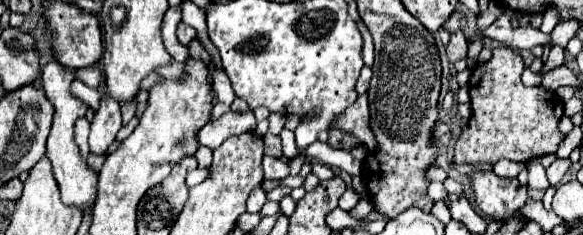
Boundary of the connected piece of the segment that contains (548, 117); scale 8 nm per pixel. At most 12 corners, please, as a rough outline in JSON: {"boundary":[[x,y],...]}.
{"boundary":[[495,48],[469,80],[455,162],[557,152],[563,100]]}

